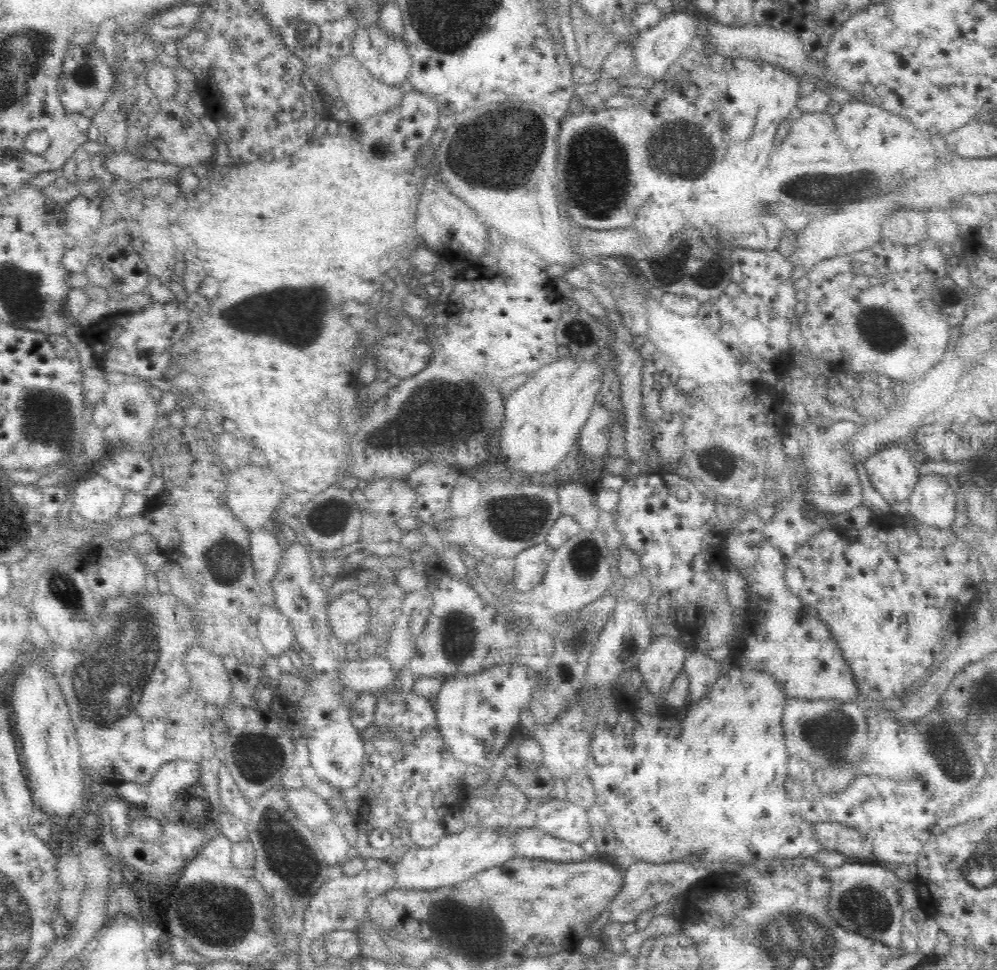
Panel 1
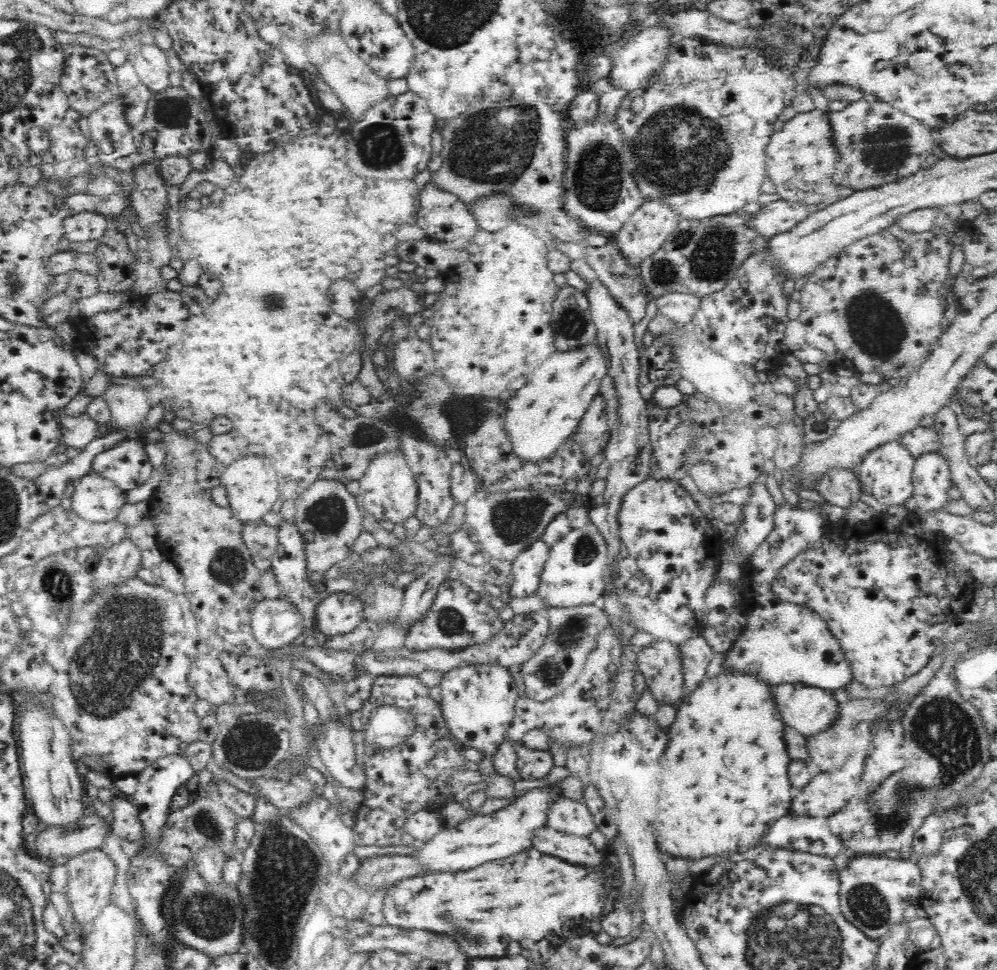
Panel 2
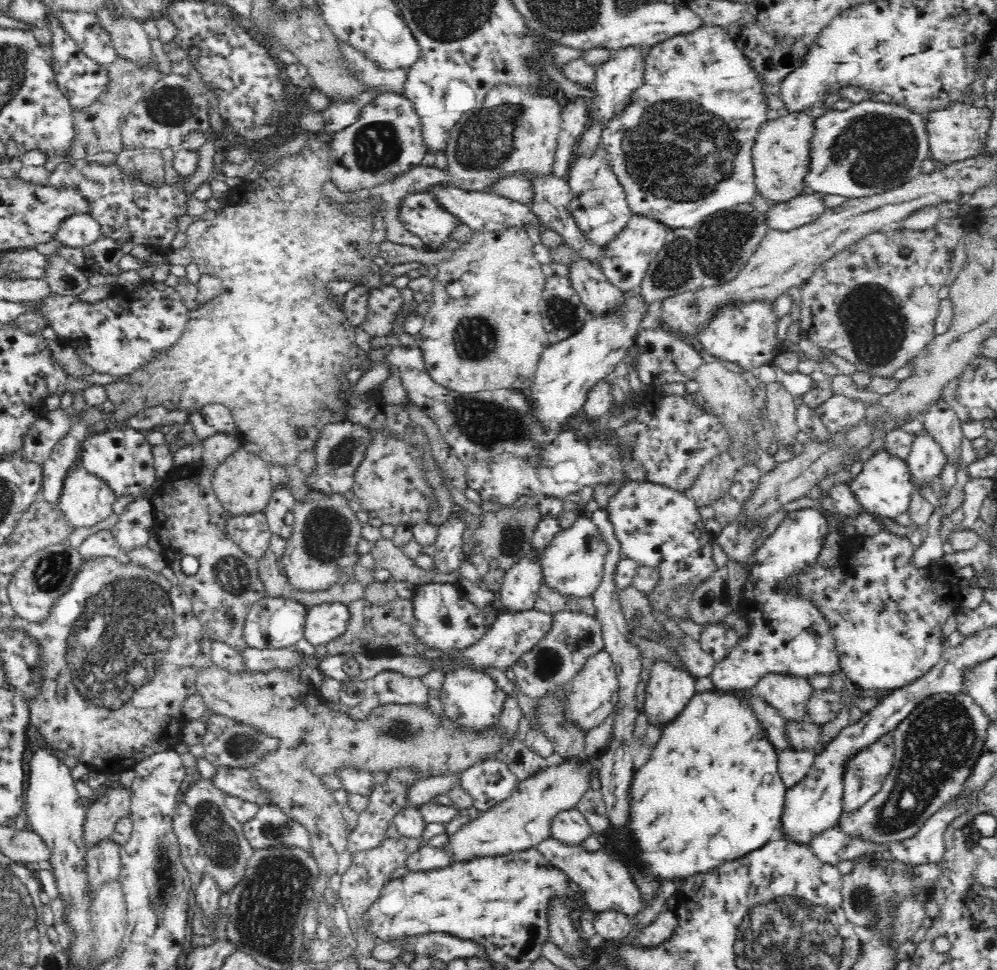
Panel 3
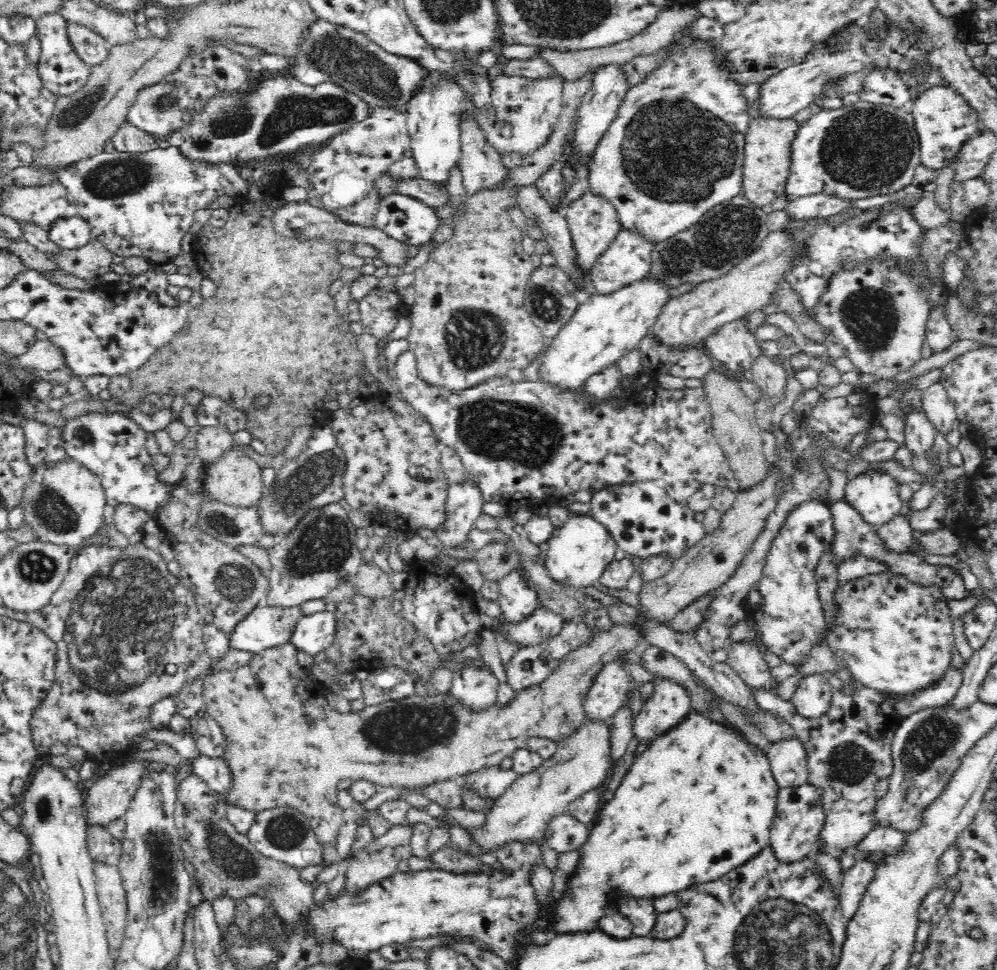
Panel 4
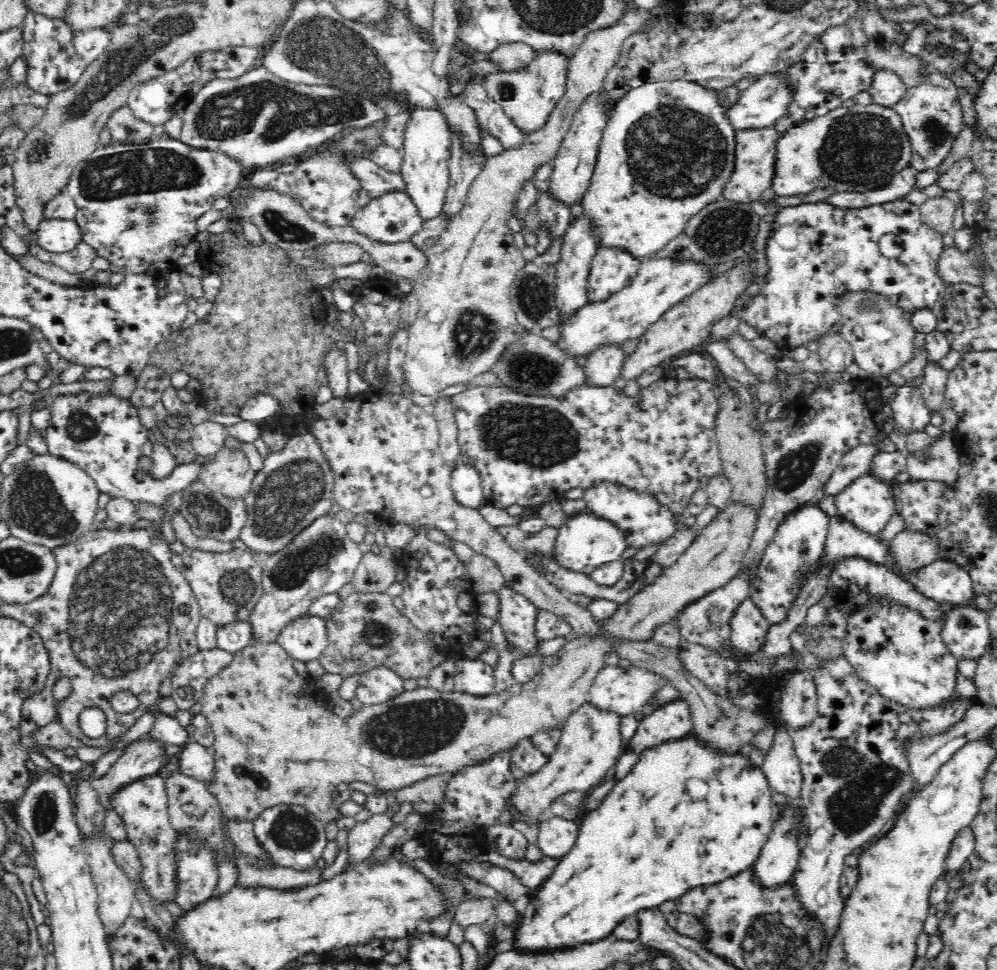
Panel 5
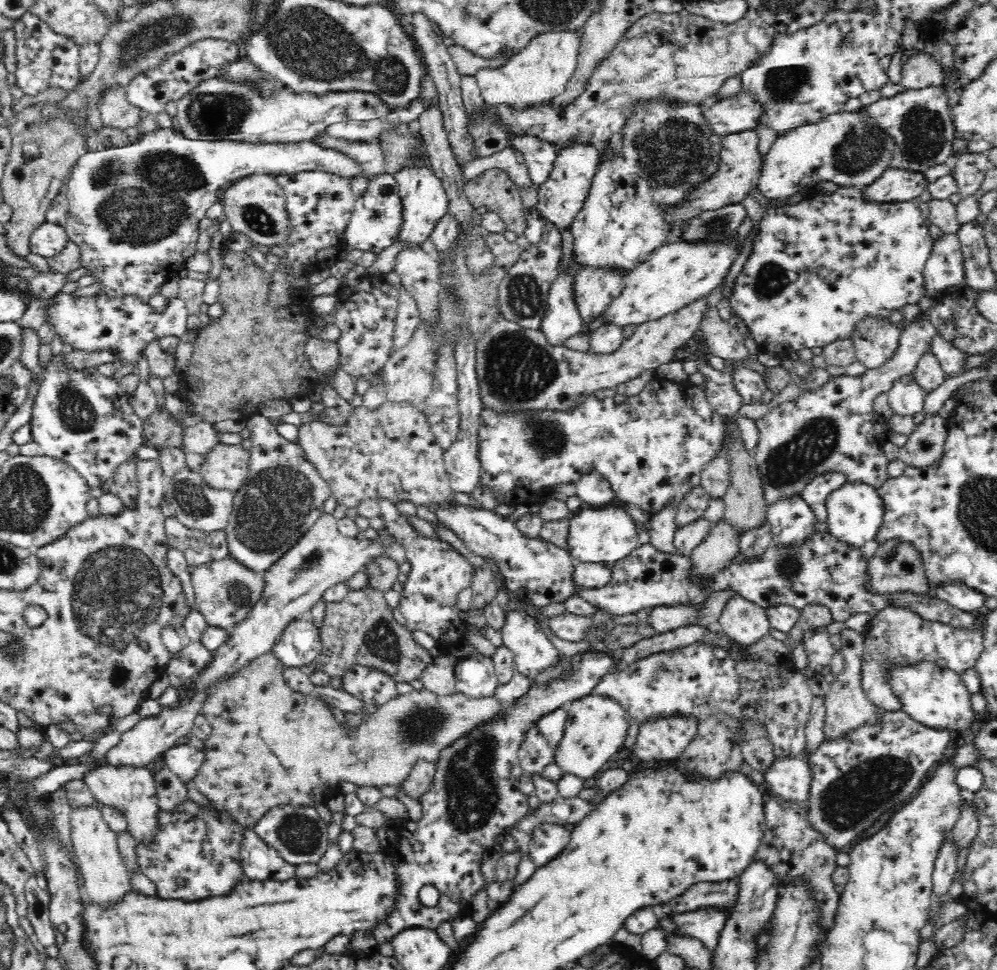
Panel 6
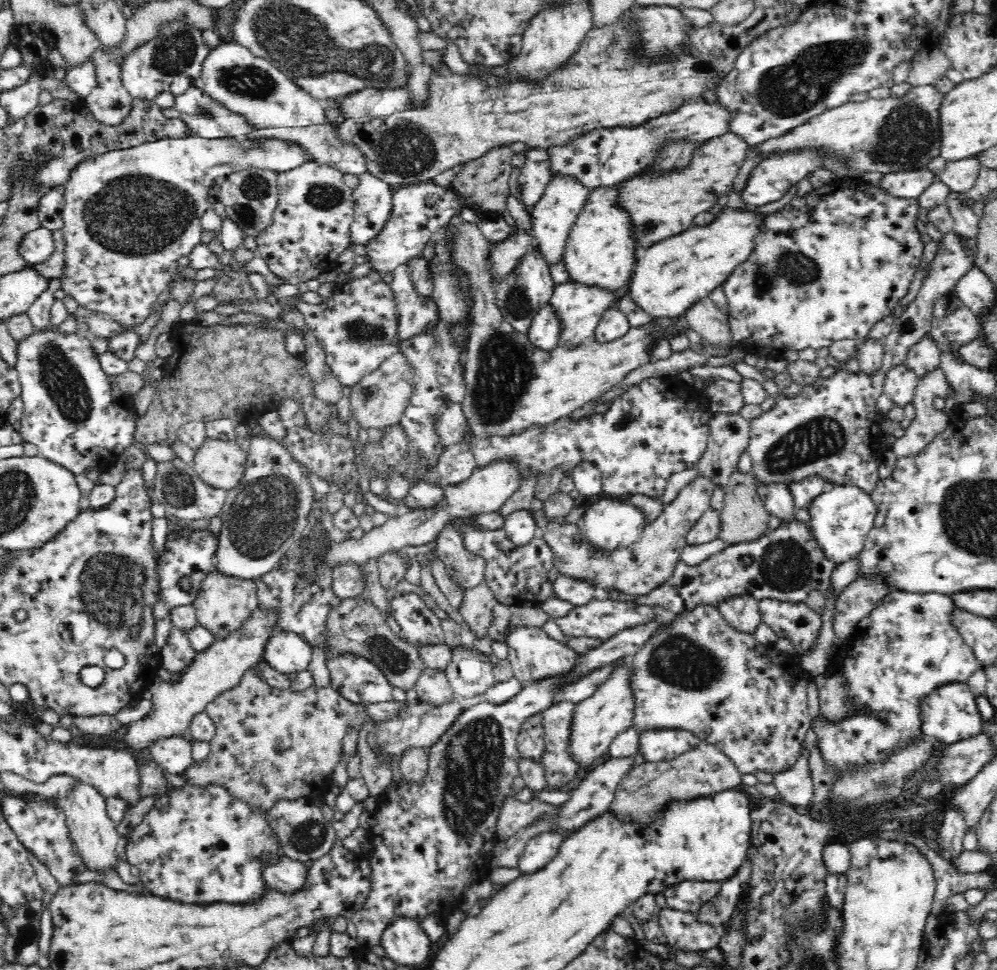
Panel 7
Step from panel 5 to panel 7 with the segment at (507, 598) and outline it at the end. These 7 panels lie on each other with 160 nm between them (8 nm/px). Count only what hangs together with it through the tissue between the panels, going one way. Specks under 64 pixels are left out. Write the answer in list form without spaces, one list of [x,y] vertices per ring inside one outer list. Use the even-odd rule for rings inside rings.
[[[514,625],[509,627],[505,642],[508,647],[508,656],[514,677],[522,686],[540,679],[566,674],[575,665],[578,653],[568,644],[552,639],[542,627]]]

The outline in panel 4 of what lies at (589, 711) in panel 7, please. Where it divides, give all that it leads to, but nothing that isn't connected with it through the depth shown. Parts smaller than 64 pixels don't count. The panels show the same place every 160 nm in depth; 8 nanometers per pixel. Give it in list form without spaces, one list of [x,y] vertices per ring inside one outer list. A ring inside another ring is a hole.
[[[588,722],[588,724],[584,724],[584,726],[580,726],[580,730],[576,732],[576,734],[572,734],[570,738],[566,738],[565,742],[560,742],[559,746],[557,747],[557,751],[554,753],[553,757],[550,757],[548,759],[545,759],[542,763],[542,766],[539,766],[538,768],[535,768],[532,772],[529,772],[525,775],[519,775],[519,777],[514,781],[514,784],[500,796],[500,798],[497,798],[493,803],[492,807],[490,808],[490,811],[488,811],[488,814],[486,815],[486,822],[482,824],[482,826],[478,826],[478,828],[472,828],[472,830],[469,830],[470,836],[472,836],[472,840],[474,840],[474,844],[478,844],[478,848],[482,848],[484,853],[495,853],[498,850],[504,849],[506,846],[514,845],[515,843],[518,843],[518,845],[526,845],[527,843],[536,843],[540,842],[540,840],[546,840],[546,832],[548,829],[548,826],[550,825],[550,822],[553,822],[553,819],[555,817],[558,817],[560,814],[565,814],[569,807],[572,805],[572,802],[574,800],[578,800],[582,794],[586,794],[586,791],[594,790],[594,789],[601,789],[602,786],[604,786],[605,781],[607,780],[609,776],[610,770],[610,743],[609,743],[609,726],[607,725],[607,722]]]

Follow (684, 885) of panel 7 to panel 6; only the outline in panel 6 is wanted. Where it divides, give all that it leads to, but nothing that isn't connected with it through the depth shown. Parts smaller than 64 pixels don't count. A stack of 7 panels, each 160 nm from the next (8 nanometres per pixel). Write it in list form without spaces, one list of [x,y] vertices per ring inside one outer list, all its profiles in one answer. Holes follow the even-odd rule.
[[[732,879],[723,882],[702,882],[693,885],[685,894],[672,898],[672,911],[694,912],[706,908],[721,910],[727,918],[736,912],[736,904],[741,898],[741,883]]]

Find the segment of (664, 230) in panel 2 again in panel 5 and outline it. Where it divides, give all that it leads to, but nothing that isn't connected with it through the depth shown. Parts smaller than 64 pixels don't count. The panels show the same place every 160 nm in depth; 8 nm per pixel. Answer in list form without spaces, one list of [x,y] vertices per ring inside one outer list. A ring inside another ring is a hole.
[[[601,246],[590,266],[588,300],[601,301],[626,288],[638,274],[642,260],[626,247]]]

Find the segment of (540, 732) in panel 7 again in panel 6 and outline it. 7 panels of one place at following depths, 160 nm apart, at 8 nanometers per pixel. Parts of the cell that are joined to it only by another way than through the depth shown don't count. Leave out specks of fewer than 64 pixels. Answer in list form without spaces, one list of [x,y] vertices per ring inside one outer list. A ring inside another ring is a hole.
[[[537,727],[530,728],[523,735],[518,758],[522,770],[532,776],[541,773],[548,764],[554,763],[555,749],[537,732]]]

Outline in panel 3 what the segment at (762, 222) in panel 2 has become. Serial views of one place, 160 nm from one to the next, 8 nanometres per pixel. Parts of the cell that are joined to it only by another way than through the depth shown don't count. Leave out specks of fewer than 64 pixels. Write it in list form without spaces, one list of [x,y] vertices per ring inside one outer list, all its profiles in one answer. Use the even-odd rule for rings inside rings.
[[[821,193],[800,194],[792,200],[775,203],[766,212],[766,224],[772,230],[788,232],[812,222],[826,208],[825,196]]]

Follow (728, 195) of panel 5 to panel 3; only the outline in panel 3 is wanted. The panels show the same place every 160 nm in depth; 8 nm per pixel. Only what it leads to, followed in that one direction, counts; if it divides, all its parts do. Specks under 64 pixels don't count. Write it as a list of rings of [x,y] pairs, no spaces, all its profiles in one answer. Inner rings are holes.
[[[808,111],[782,112],[777,119],[768,120],[762,126],[761,134],[752,148],[752,161],[756,173],[758,194],[766,200],[779,203],[792,200],[800,194],[811,194],[806,187],[806,178],[810,174],[812,162],[812,140],[815,136],[814,120]]]

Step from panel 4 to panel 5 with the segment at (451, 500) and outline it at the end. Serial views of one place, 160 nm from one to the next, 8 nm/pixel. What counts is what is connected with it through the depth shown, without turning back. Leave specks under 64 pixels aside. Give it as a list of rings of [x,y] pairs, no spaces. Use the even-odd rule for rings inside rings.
[[[461,454],[461,464],[451,474],[450,488],[456,502],[474,510],[487,503],[478,471],[474,471],[469,460]]]

